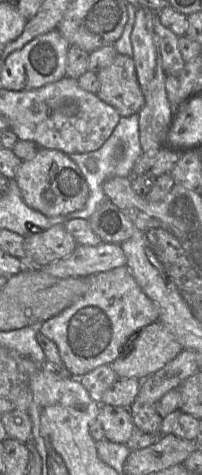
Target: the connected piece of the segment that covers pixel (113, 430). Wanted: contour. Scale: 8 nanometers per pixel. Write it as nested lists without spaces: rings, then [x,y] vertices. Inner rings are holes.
[[[101,405],[97,418],[102,423],[104,436],[107,440],[126,444],[131,438],[135,425],[129,408]]]

